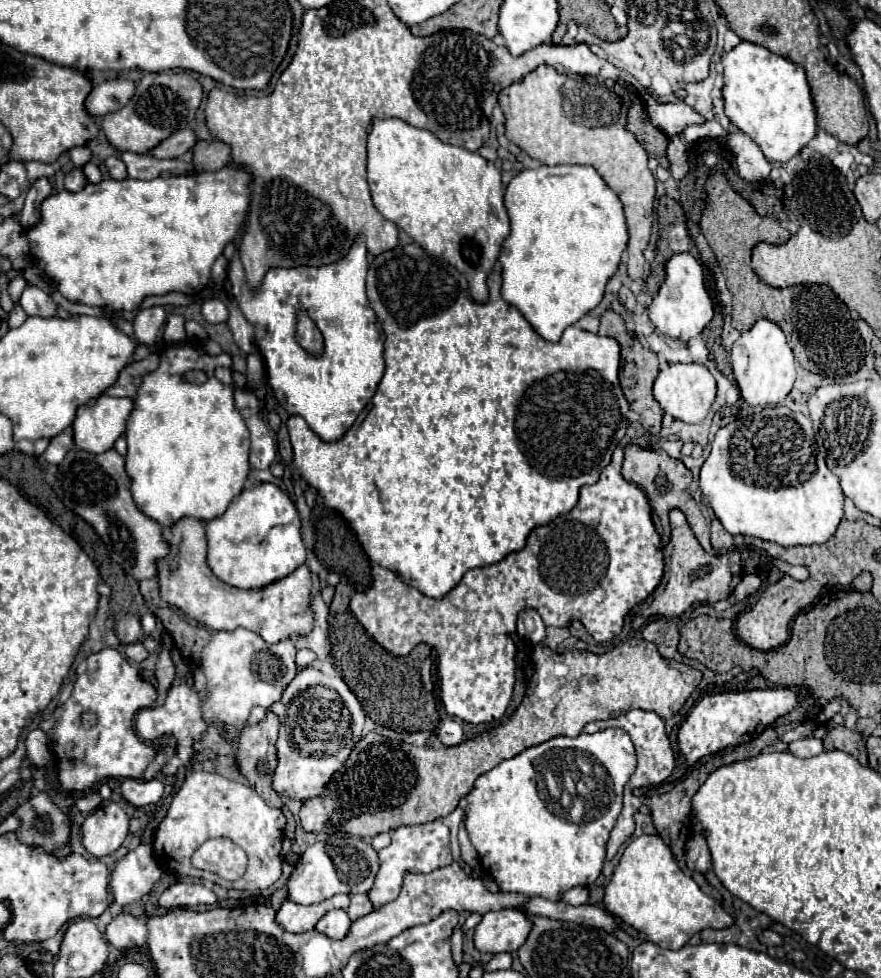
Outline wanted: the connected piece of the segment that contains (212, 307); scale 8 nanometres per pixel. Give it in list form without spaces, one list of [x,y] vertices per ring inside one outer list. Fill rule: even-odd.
[[[207,300],[203,302],[201,306],[201,314],[207,322],[211,324],[219,324],[219,322],[225,322],[227,320],[227,306],[221,302],[221,300]]]

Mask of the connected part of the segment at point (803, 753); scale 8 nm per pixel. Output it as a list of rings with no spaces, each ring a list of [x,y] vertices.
[[[803,738],[789,744],[789,752],[797,758],[811,758],[823,752],[823,742],[817,738]]]

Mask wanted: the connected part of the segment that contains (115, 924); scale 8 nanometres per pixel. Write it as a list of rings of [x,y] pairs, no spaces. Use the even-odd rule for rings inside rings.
[[[121,910],[113,918],[113,922],[107,926],[105,936],[107,936],[109,944],[113,944],[115,948],[121,948],[121,950],[145,946],[147,944],[147,926],[145,926],[145,920],[133,916],[131,912]]]

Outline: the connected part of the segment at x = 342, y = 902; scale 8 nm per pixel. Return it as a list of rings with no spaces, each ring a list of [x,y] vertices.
[[[337,894],[321,904],[313,904],[313,906],[297,906],[289,900],[283,902],[281,910],[277,912],[277,924],[291,934],[303,934],[315,928],[315,924],[329,912],[335,908],[349,908],[349,894]]]

